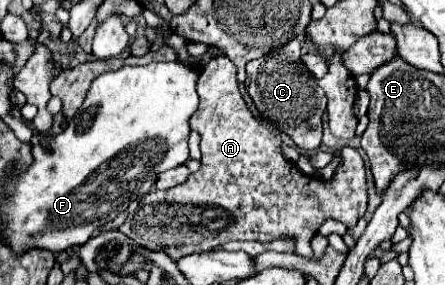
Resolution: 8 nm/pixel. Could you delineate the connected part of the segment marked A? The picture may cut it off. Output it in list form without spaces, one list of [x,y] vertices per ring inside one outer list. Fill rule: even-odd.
[[[227,56],[211,58],[197,82],[199,108],[189,126],[201,134],[201,168],[181,186],[153,190],[143,196],[139,210],[119,228],[149,250],[163,250],[179,260],[193,252],[209,252],[231,240],[271,242],[287,236],[311,256],[311,238],[321,222],[335,218],[355,226],[367,210],[367,182],[361,154],[345,146],[343,164],[331,182],[305,176],[281,152],[277,130],[267,128],[249,112],[237,84],[237,68]],[[319,194],[319,196],[317,196]],[[331,198],[331,200],[329,200]],[[331,204],[331,206],[329,206]]]

